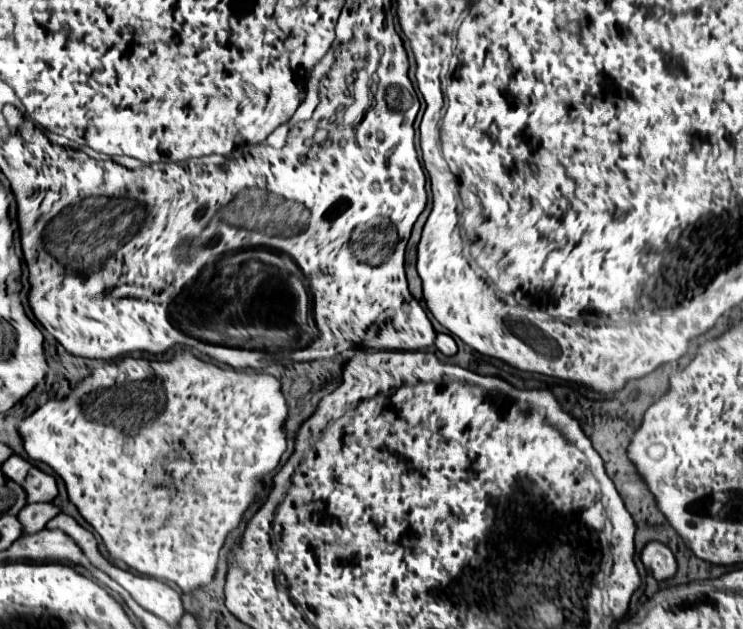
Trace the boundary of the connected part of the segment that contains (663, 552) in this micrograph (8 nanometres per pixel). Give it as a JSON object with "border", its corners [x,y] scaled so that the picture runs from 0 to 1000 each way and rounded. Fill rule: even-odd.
{"border":[[[884,860],[871,863],[863,879],[863,892],[865,892],[871,911],[879,914],[884,924],[906,921],[911,911],[908,886],[906,886],[903,873],[895,870],[892,863],[884,863]]]}

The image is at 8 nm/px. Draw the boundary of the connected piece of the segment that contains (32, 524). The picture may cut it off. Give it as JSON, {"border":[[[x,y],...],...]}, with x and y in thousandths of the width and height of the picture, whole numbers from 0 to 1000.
{"border":[[[39,800],[28,809],[28,816],[23,822],[26,822],[34,847],[50,847],[63,835],[66,825],[71,825],[79,816],[82,816],[82,809],[74,806],[71,800]]]}

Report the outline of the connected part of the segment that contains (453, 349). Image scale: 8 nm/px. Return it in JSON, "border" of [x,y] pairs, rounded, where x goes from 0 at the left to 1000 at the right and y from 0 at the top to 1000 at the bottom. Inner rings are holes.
{"border":[[[599,529],[588,533],[585,552],[588,552],[596,564],[602,564],[602,568],[607,568],[607,564],[615,561],[615,545],[612,545],[612,539],[610,539],[607,533],[599,533]]]}

